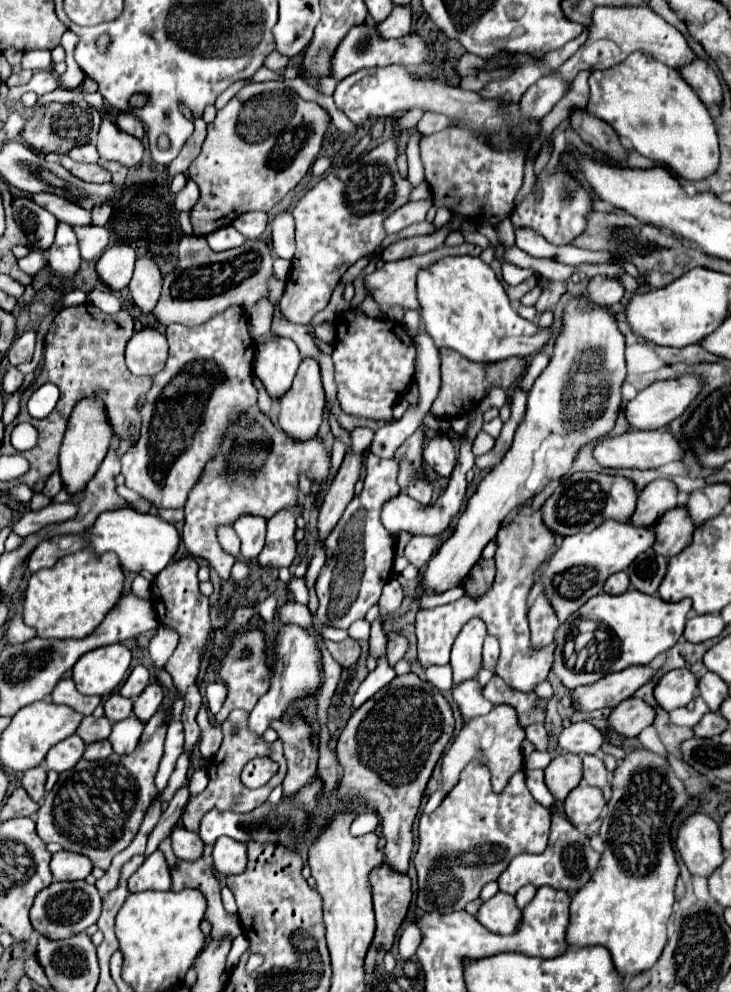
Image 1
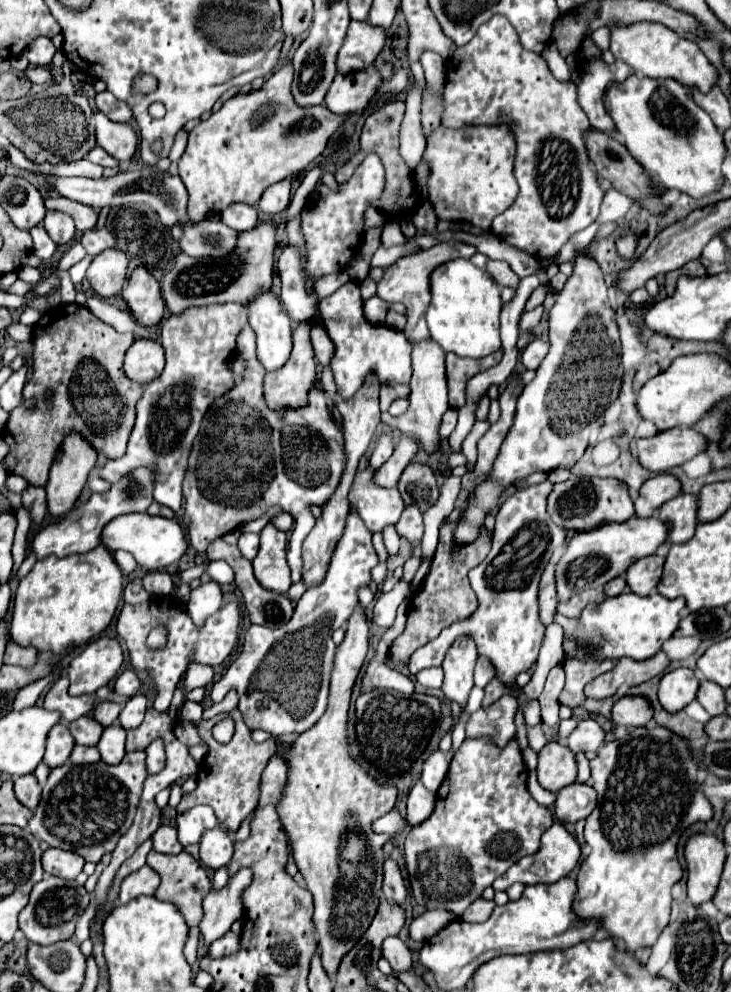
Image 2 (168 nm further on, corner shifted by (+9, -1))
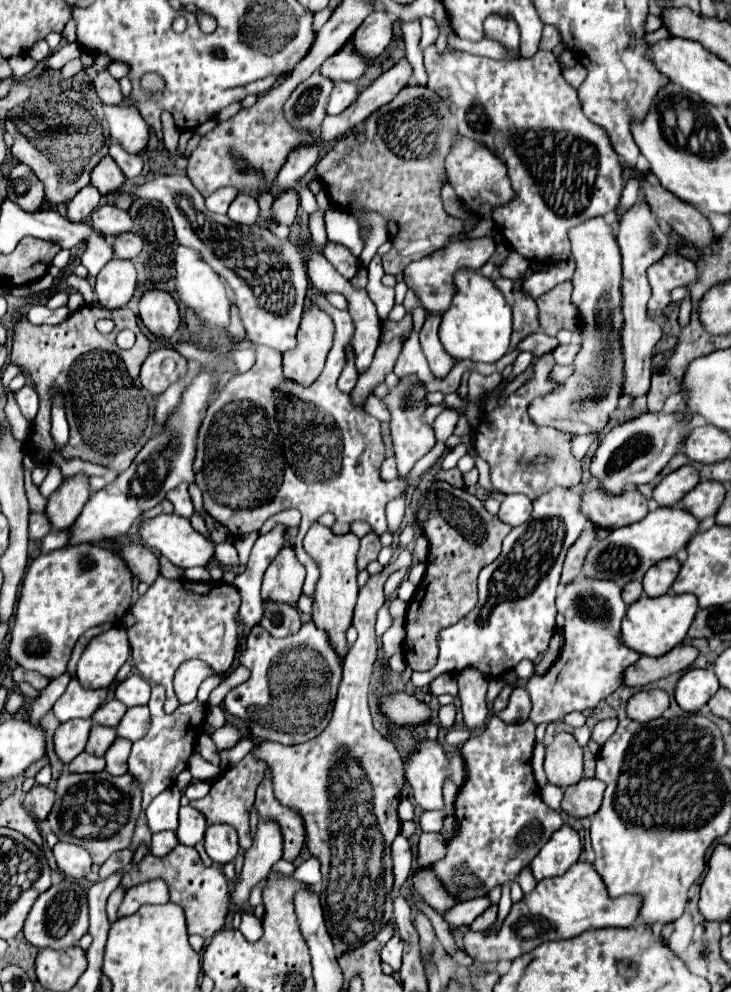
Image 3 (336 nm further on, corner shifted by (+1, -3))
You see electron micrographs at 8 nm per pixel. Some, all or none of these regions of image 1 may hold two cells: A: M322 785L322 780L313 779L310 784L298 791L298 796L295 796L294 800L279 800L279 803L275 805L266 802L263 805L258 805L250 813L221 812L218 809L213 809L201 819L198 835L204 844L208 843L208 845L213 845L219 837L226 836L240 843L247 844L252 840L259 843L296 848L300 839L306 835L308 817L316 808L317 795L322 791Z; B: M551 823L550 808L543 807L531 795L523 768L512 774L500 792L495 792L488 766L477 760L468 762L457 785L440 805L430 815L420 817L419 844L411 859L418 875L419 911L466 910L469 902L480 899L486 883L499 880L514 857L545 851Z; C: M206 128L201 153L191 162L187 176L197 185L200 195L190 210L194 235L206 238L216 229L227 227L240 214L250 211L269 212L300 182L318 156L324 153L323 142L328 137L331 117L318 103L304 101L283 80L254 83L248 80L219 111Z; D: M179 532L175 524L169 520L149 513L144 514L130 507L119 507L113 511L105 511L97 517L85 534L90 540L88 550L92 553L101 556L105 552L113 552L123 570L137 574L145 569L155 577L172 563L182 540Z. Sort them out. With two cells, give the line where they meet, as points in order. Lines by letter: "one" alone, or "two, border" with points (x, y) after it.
A: one
B: one
C: one
D: one

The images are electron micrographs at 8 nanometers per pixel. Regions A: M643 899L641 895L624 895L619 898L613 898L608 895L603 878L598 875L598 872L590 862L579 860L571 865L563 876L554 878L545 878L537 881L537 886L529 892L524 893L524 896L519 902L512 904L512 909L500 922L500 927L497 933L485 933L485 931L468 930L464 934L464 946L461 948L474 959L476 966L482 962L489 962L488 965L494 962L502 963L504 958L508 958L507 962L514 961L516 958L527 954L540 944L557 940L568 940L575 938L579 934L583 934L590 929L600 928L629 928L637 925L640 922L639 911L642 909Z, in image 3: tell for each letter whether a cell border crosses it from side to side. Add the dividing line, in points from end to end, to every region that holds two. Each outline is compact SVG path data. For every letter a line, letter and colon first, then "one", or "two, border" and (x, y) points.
A: one

